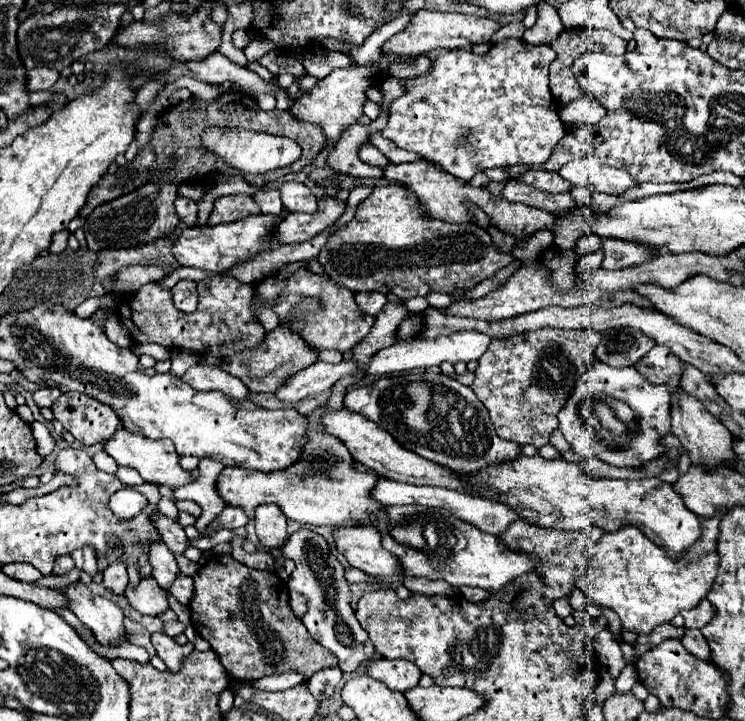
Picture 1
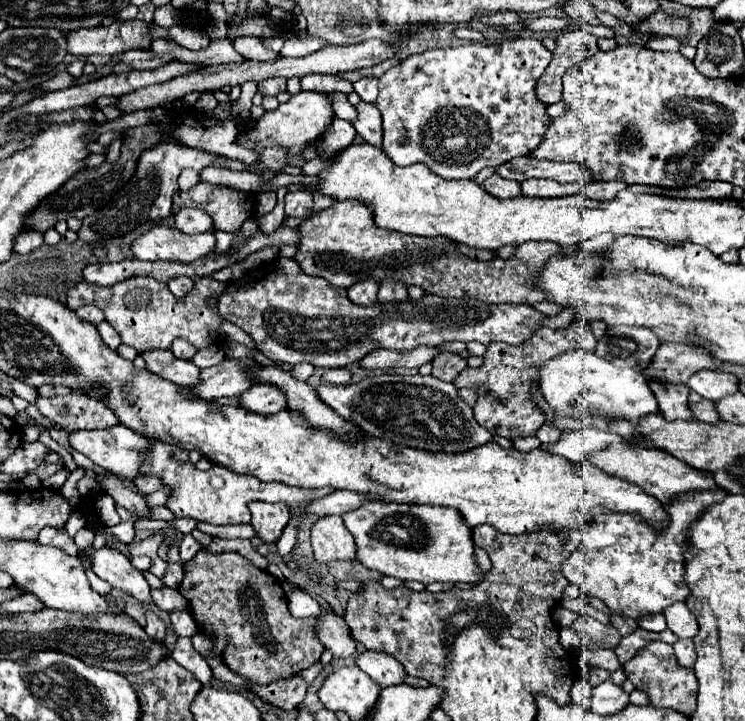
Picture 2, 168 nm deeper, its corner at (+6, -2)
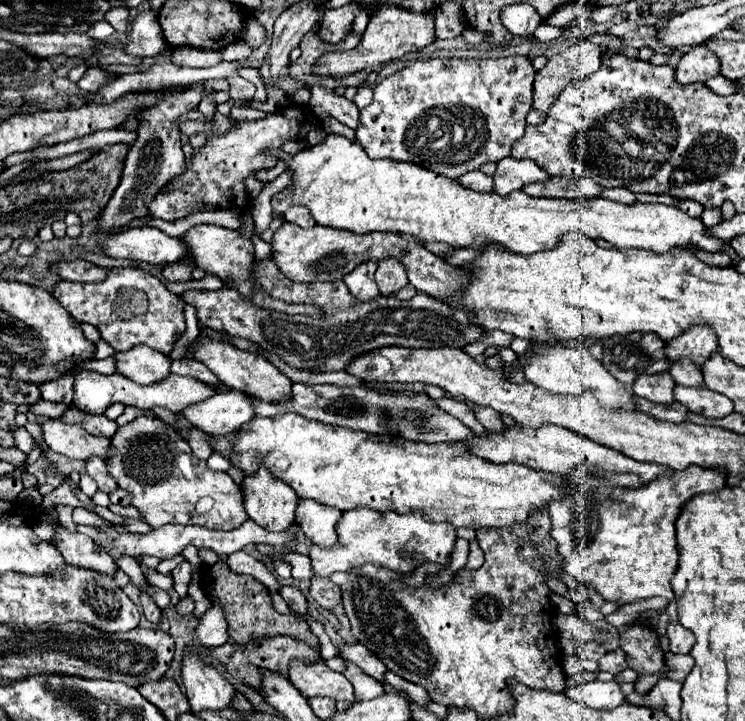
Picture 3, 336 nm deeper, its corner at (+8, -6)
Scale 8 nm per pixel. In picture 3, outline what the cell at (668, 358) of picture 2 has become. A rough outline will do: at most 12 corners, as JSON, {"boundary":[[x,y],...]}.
{"boundary":[[708,328],[684,332],[682,346],[666,344],[666,356],[672,364],[690,358],[704,366],[716,352],[716,336]]}

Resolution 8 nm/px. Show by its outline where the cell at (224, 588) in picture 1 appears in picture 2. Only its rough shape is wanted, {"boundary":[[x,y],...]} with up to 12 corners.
{"boundary":[[200,550],[180,592],[232,672],[270,684],[318,662],[270,572]]}

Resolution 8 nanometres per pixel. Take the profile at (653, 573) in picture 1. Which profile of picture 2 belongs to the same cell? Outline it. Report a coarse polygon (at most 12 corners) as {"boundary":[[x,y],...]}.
{"boundary":[[722,488],[674,496],[668,526],[596,508],[568,582],[634,620],[690,596],[686,528]]}

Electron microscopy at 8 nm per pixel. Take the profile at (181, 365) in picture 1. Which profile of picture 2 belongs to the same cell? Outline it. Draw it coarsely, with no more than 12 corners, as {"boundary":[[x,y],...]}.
{"boundary":[[176,338],[172,352],[176,358],[192,360],[198,348],[188,340]]}

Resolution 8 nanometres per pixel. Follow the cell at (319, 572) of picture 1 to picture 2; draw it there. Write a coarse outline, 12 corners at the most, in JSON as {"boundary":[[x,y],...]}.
{"boundary":[[318,618],[318,638],[336,658],[356,654],[344,618]]}

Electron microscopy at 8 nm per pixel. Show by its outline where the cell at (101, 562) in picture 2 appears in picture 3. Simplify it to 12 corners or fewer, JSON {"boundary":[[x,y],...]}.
{"boundary":[[58,526],[54,544],[76,568],[116,576],[118,566],[88,536]]}

